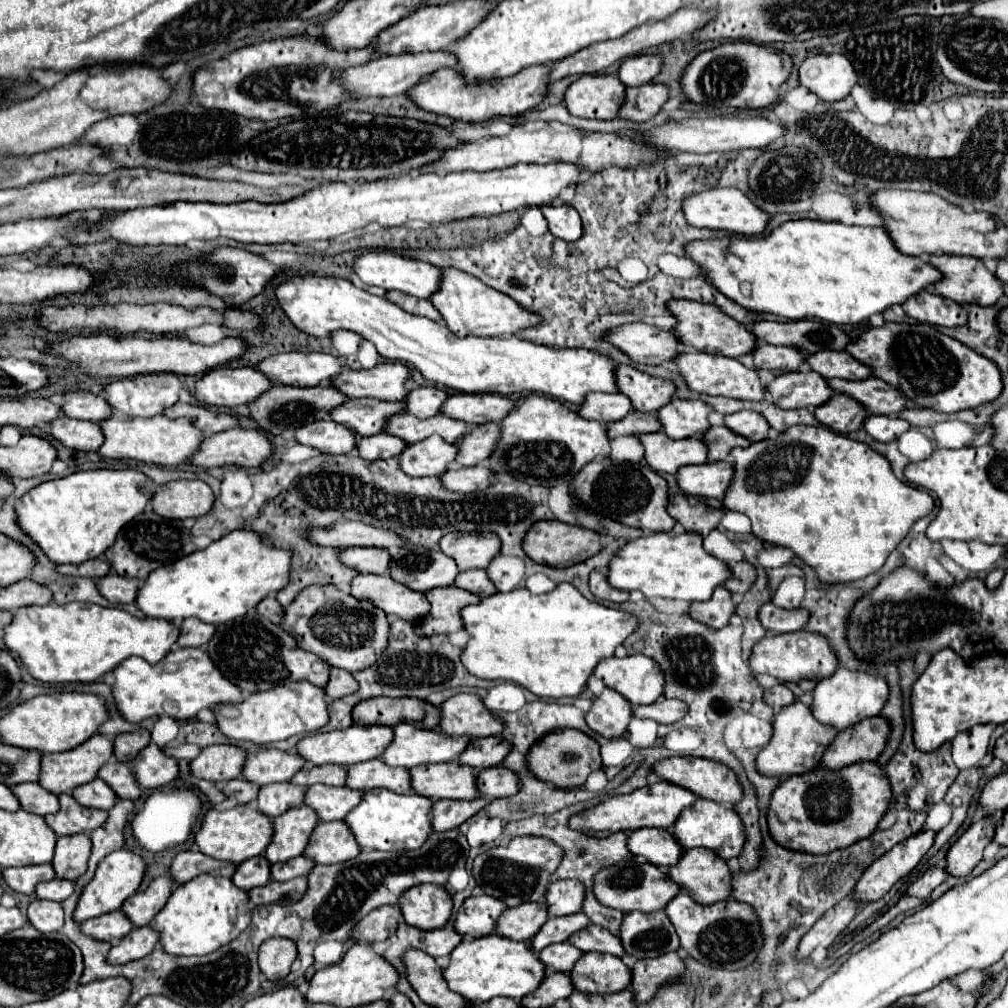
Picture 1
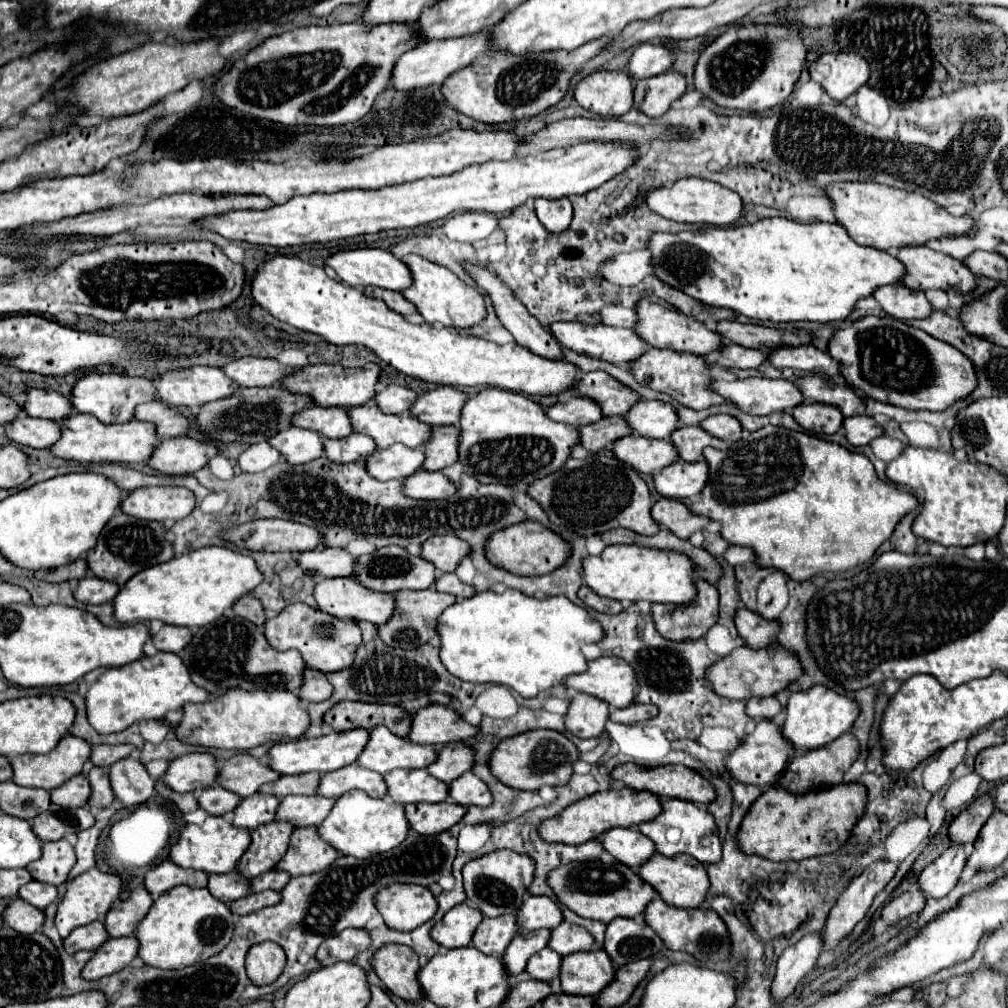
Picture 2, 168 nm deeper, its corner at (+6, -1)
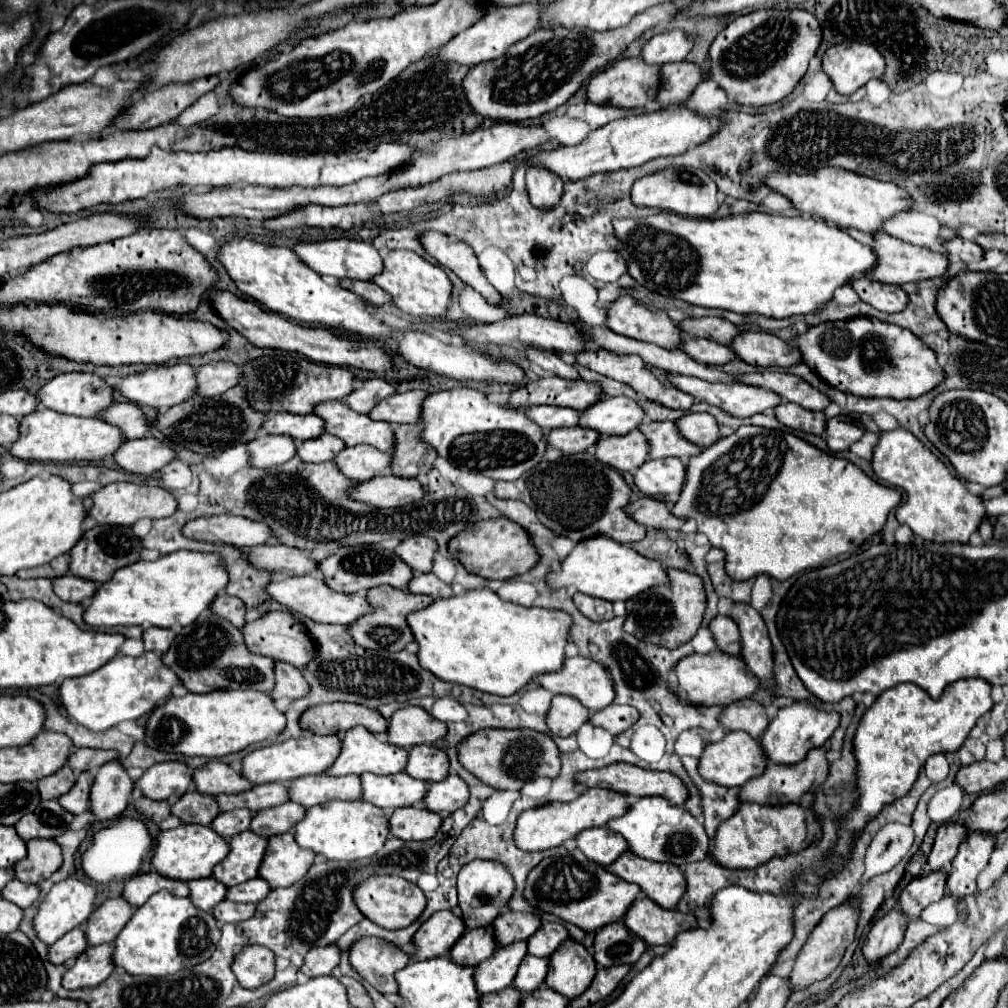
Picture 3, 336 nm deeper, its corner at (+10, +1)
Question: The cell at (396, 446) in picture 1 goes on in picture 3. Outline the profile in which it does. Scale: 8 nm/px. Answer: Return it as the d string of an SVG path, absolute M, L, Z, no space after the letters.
M331 434L317 436L313 440L305 440L297 446L297 456L303 462L325 462L331 460L337 450L343 450L345 444L339 438L333 438Z

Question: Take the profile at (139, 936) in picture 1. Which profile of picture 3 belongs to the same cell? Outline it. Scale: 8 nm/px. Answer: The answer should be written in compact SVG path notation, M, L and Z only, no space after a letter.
M111 944L87 946L85 952L79 958L75 958L73 964L69 964L67 972L63 974L61 984L67 990L93 988L101 984L115 970L115 966L109 962L109 954L113 954Z

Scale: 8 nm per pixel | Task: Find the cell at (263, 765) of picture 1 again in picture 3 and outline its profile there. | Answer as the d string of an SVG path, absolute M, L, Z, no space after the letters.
M209 760L207 764L195 768L193 772L195 790L207 796L219 794L239 794L245 788L251 788L239 772L231 770L227 764L219 760Z

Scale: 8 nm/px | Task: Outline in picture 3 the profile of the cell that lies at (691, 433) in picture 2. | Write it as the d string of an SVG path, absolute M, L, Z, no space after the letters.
M641 422L639 432L649 442L649 458L667 458L677 456L681 460L687 460L701 452L701 448L685 442L681 434L677 434L677 428L673 422Z

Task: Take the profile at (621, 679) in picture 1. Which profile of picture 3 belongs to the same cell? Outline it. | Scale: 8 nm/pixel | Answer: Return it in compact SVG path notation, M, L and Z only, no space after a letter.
M565 658L563 668L537 676L539 684L553 692L577 698L589 712L597 712L613 702L613 686L605 668L589 658Z

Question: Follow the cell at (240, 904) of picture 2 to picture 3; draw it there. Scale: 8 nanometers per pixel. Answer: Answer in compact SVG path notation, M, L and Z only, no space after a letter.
M221 902L219 906L213 908L213 916L217 922L223 924L237 924L255 914L255 904L237 904L237 902Z

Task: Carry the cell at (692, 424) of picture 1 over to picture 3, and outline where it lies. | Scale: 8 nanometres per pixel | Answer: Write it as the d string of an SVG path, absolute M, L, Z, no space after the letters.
M625 396L601 398L587 410L579 412L579 426L591 428L601 436L617 436L635 430L643 420L643 410L635 400Z

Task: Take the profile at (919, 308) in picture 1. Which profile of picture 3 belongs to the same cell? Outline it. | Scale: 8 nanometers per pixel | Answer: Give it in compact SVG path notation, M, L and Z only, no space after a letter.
M857 276L849 286L857 292L861 302L881 310L881 312L901 312L905 302L909 300L907 294L899 286L881 284L875 280L869 280L867 276Z

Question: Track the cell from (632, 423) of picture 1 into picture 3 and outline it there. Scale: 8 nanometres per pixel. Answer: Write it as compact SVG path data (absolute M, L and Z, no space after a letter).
M581 426L573 428L555 428L545 434L547 444L557 448L563 456L571 456L577 452L585 452L589 446L593 446L599 440L599 434Z

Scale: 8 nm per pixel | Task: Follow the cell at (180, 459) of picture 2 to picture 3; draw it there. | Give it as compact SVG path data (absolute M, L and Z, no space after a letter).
M155 438L125 440L113 452L113 460L127 472L151 476L159 472L167 462L175 458L175 452Z

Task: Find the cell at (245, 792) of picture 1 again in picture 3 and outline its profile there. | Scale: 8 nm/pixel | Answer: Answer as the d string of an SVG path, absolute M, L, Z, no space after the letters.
M189 790L171 804L171 816L179 818L183 824L209 826L217 814L219 810L215 798L207 794L197 794L197 790Z

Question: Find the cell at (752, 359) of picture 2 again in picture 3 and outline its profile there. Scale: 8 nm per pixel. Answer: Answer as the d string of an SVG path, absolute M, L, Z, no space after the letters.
M687 334L681 336L679 348L683 352L687 352L687 356L691 356L693 360L707 364L707 366L721 366L721 364L727 364L729 360L735 358L735 354L729 346L709 342L705 338L693 338L693 336L687 336Z

